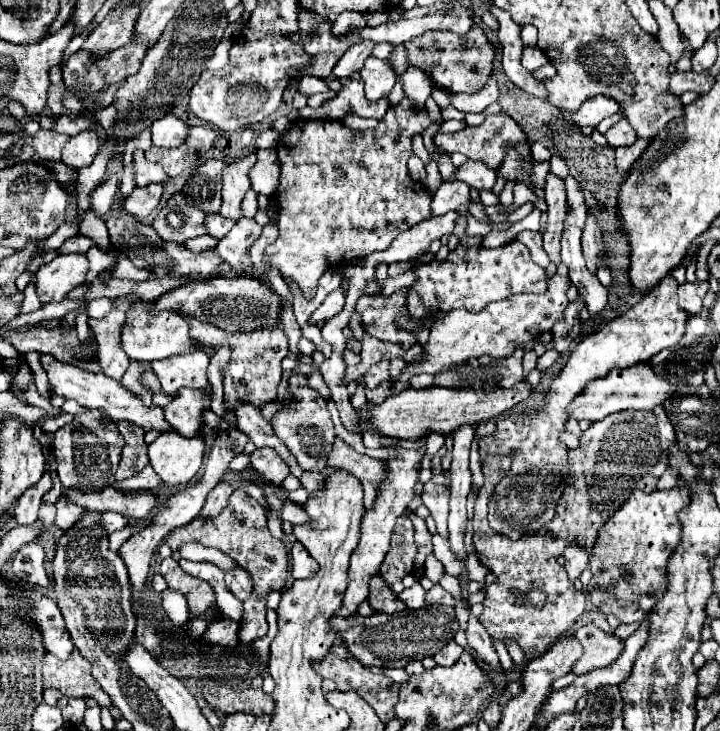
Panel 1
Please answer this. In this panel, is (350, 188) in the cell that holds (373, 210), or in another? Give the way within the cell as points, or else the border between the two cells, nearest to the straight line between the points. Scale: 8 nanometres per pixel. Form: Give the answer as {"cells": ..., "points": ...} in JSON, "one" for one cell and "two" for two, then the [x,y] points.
{"cells":"one","points":[[359,217]]}

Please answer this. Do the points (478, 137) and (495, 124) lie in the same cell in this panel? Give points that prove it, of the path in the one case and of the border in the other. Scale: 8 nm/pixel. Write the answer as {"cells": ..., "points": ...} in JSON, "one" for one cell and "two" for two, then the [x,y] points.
{"cells":"one","points":[[488,134]]}

